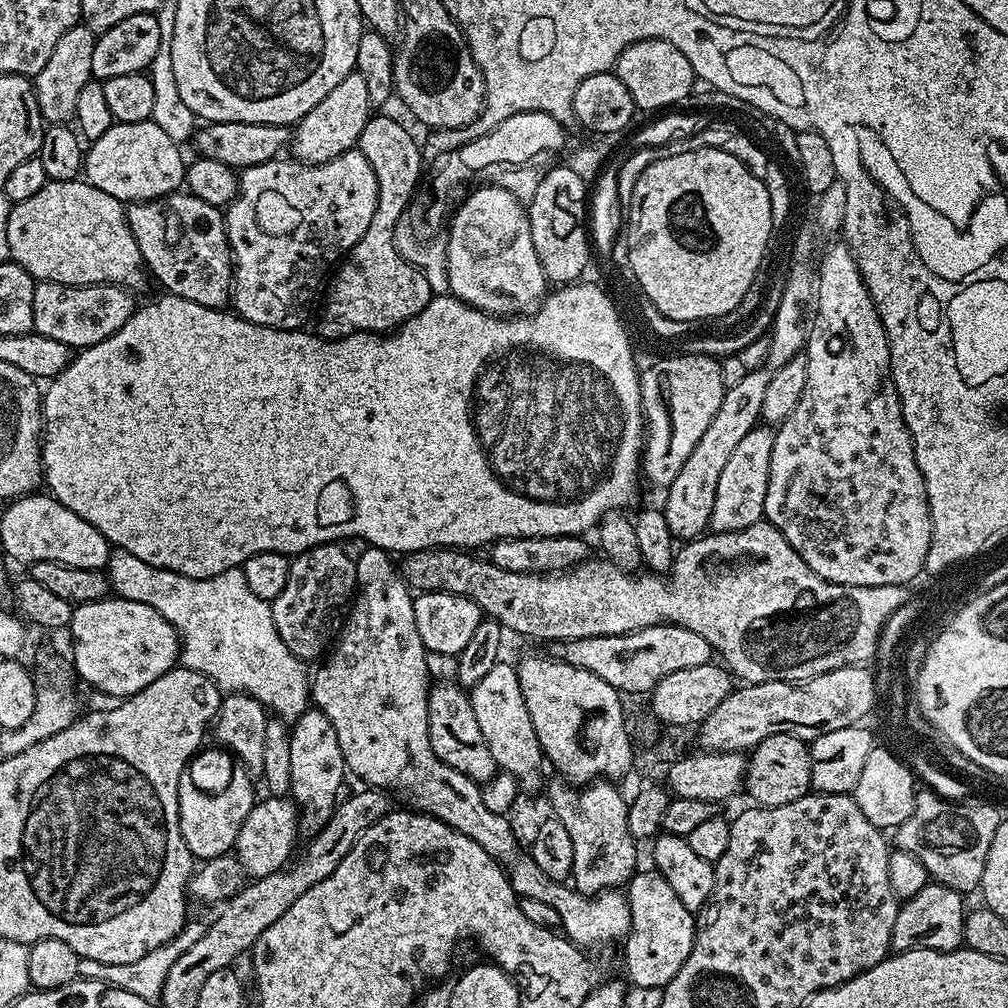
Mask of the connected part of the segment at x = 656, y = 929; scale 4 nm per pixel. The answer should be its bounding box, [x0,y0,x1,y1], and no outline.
[624,870,696,990]

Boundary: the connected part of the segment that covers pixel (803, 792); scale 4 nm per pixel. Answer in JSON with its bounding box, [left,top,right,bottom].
[744,734,812,807]

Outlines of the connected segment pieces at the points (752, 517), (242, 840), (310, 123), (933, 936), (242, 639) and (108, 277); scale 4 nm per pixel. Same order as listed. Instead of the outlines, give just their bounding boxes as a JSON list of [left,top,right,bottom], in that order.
[[708,426,775,532],[234,795,300,878],[290,70,370,164],[891,882,965,953],[106,547,310,722],[6,178,146,290]]

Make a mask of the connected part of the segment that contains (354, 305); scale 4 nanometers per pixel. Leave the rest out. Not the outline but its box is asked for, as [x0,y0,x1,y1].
[315,236,434,340]

